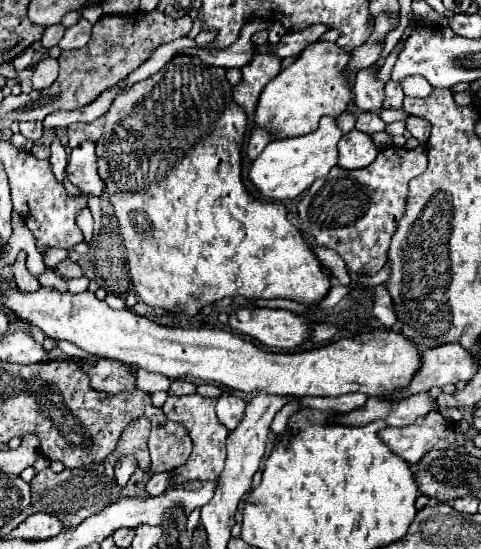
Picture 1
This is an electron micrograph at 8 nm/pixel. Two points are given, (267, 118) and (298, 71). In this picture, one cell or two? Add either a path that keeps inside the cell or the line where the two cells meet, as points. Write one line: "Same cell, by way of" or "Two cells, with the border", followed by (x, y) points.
Same cell, by way of (289, 92)

